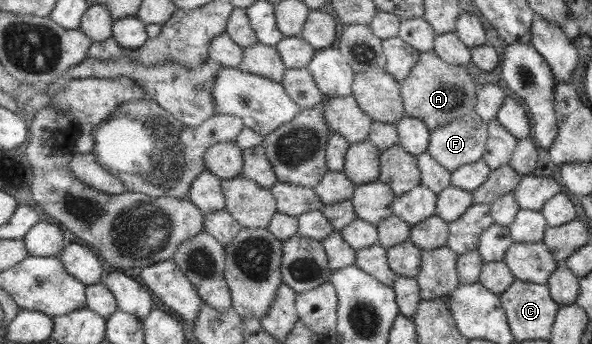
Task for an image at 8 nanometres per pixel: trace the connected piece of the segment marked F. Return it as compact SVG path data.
M469 114L432 130L427 150L442 166L454 172L459 166L478 161L486 142L486 123Z

